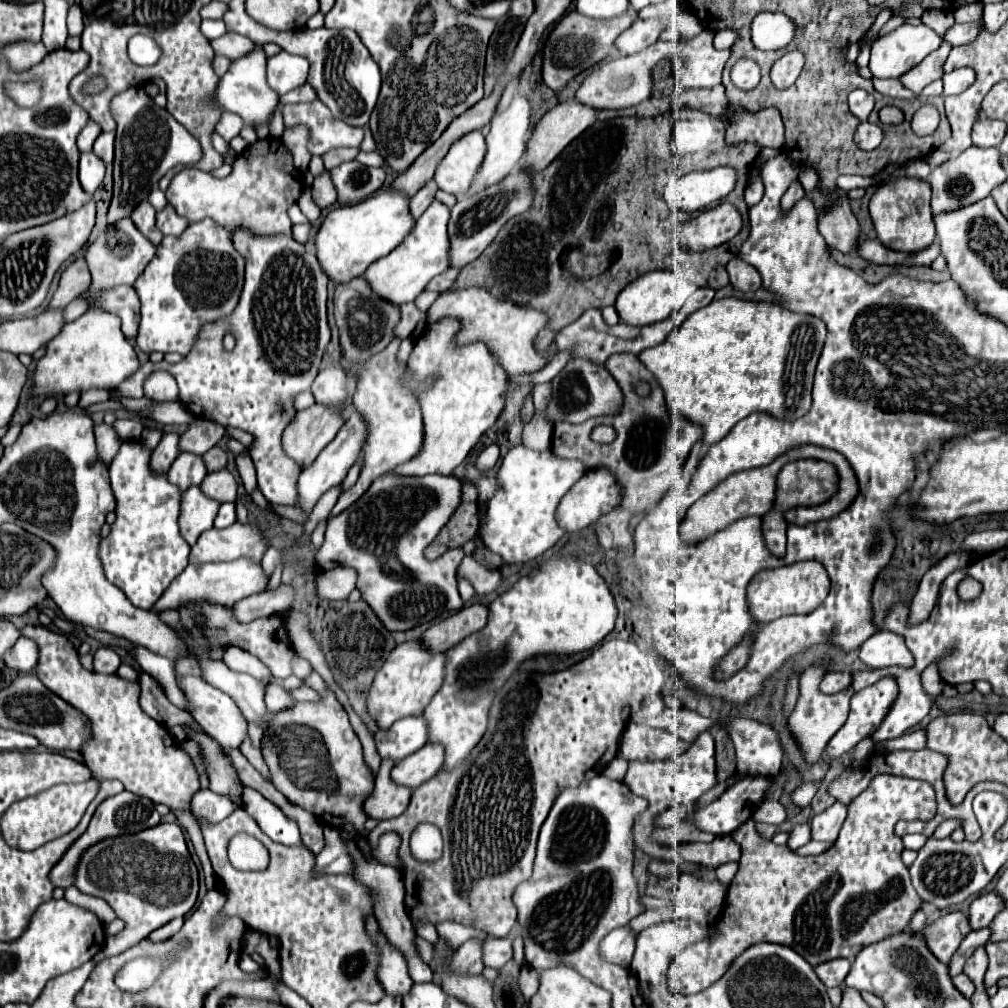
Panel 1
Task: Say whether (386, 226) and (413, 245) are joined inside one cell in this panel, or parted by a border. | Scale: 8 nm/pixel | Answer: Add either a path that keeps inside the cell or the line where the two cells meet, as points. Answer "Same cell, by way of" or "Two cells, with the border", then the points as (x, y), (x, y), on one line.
Two cells, with the border (364, 275), (364, 272), (376, 260), (387, 256), (394, 248), (400, 246), (416, 225), (416, 219)

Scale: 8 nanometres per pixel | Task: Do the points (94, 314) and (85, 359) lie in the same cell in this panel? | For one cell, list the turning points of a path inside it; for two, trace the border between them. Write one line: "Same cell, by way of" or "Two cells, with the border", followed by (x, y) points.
Same cell, by way of (100, 355)

